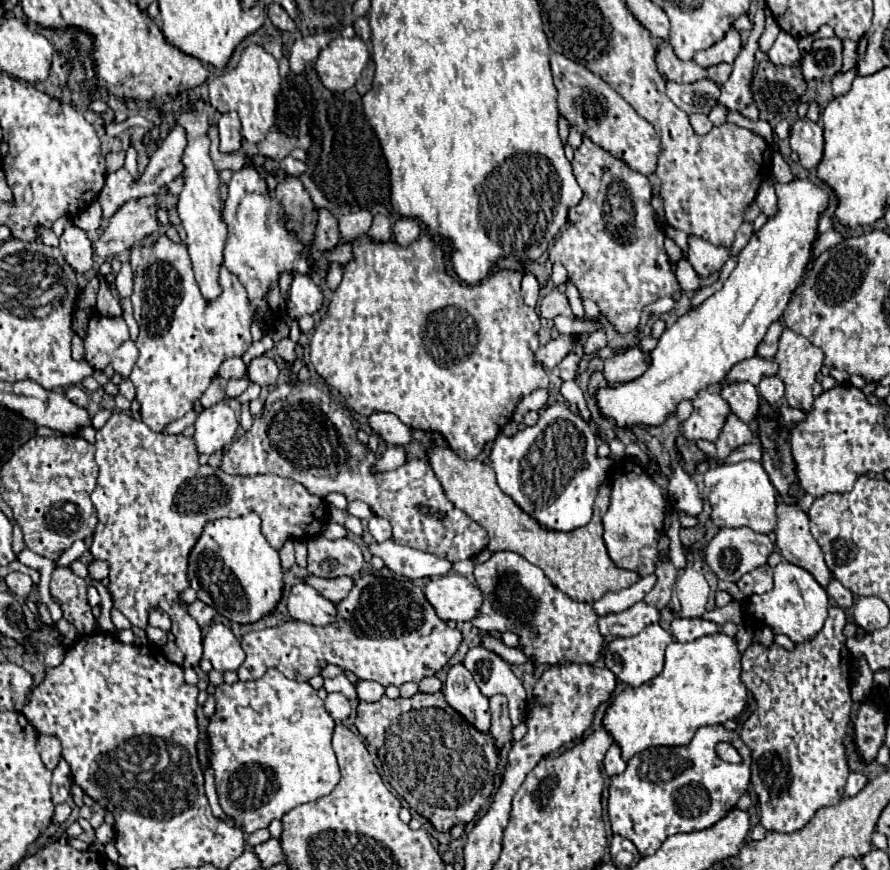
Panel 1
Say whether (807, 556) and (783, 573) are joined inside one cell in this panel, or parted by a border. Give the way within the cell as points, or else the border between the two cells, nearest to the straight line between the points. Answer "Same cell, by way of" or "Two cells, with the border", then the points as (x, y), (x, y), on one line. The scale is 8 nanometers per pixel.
Two cells, with the border (784, 560), (810, 572), (814, 576), (814, 580), (822, 588), (826, 589)

